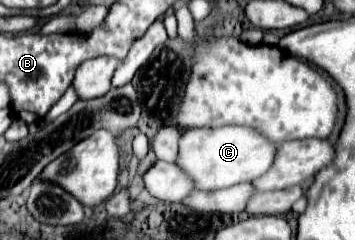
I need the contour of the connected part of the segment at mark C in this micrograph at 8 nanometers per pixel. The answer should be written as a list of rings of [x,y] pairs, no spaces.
[[[220,126],[220,128],[192,128],[182,134],[178,166],[188,172],[198,190],[220,190],[240,182],[254,182],[274,162],[276,146],[258,130],[248,126]]]

